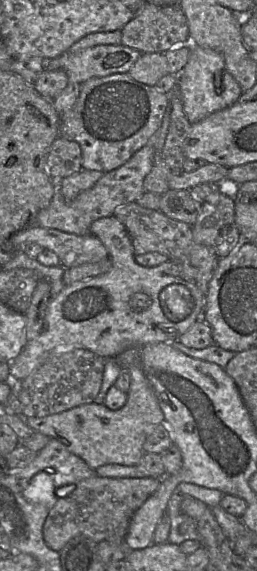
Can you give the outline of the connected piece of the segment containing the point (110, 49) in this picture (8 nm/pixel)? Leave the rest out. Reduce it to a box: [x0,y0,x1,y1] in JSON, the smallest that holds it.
[45,44,141,84]

